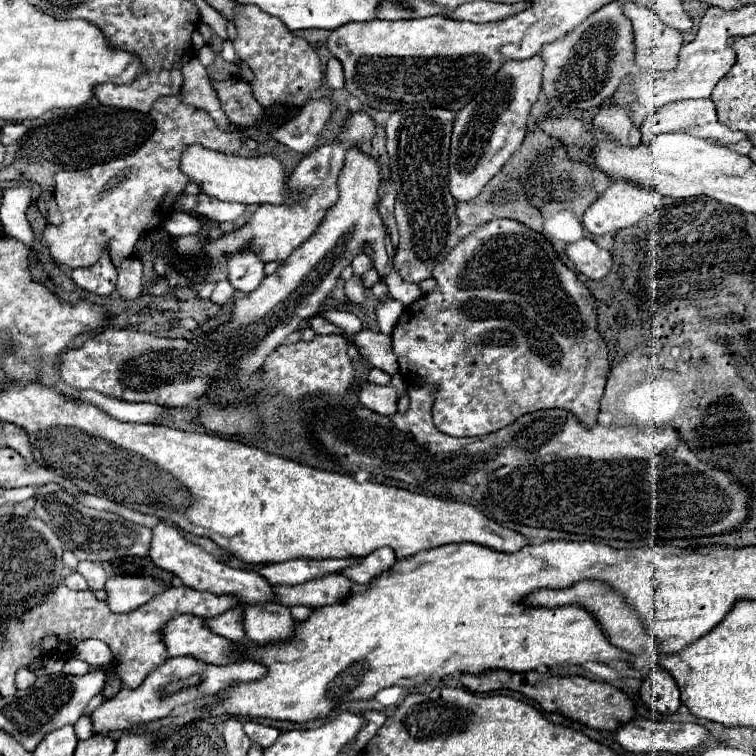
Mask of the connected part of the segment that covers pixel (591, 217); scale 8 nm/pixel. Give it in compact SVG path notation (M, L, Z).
M616 180L608 186L608 190L586 210L582 224L588 232L602 236L602 234L614 234L622 228L634 226L640 218L644 218L646 214L654 212L662 202L662 196L650 188L644 188L642 184L634 184L628 180Z

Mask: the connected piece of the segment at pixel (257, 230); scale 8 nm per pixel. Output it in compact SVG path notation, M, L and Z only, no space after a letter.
M366 110L348 114L342 120L342 130L336 136L336 142L332 146L320 146L314 152L310 152L308 156L302 158L302 162L294 168L294 172L290 174L288 180L288 198L294 198L294 204L280 204L280 206L272 206L272 204L262 204L252 218L238 228L236 232L230 232L218 240L204 240L200 236L184 236L178 242L178 250L180 252L194 252L194 254L204 254L206 258L210 258L212 262L218 262L220 256L230 256L236 250L242 250L244 244L252 246L260 258L264 262L270 260L286 260L292 250L298 248L298 244L302 244L308 236L312 236L312 232L318 228L318 224L322 222L326 210L338 200L338 190L336 190L336 180L338 174L344 166L344 154L350 148L360 148L364 142L370 142L376 134L376 124L372 120L372 116Z

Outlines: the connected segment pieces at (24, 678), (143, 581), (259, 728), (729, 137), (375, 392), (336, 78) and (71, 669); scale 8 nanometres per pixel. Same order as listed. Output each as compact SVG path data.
M20 668L18 672L16 672L16 686L22 690L22 688L30 688L34 685L36 681L36 675L30 670L26 670L26 668Z
M114 576L106 580L106 604L112 612L132 612L166 586L148 576Z
M244 722L244 732L248 734L248 738L254 744L260 744L262 748L268 748L276 742L276 738L280 736L278 728L272 726L262 726L262 724L254 724L254 722Z
M680 100L680 102L672 102L662 106L656 114L652 114L644 126L642 126L642 142L652 144L652 140L660 134L674 134L674 132L688 132L692 136L700 136L700 138L712 138L712 140L720 140L724 144L734 144L736 140L744 138L742 132L734 132L726 126L722 126L716 120L716 112L714 112L714 102L708 100Z
M400 374L392 376L390 384L386 386L378 386L378 384L370 384L370 382L362 382L358 388L358 400L364 408L378 412L380 416L392 416L398 408L398 400L402 394L406 394L406 384L400 378Z
M330 58L326 64L326 84L330 88L344 88L344 70L336 58Z
M68 658L68 662L64 664L64 668L62 668L64 672L68 672L68 674L76 674L76 676L80 676L80 674L86 674L88 670L90 670L90 664L88 662L82 662L82 660L78 660L78 658Z

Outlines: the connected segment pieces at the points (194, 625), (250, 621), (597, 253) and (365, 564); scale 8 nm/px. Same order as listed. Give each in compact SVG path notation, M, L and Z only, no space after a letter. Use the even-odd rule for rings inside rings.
M176 616L174 620L170 620L164 626L164 642L168 648L170 656L194 656L200 658L208 664L216 664L216 666L224 666L224 664L234 664L234 662L242 662L246 660L246 646L232 642L224 636L218 636L216 632L212 632L206 624L204 618L198 616Z
M254 604L244 610L246 638L258 646L288 644L296 636L296 620L284 604Z
M588 238L568 244L566 254L574 262L576 270L590 280L602 280L612 268L610 252Z
M380 548L380 550L372 552L370 556L362 558L360 564L346 568L342 574L348 576L350 580L356 580L358 584L370 584L372 580L376 580L376 576L380 576L384 570L392 568L392 564L396 564L396 562L398 562L398 558L392 548Z

